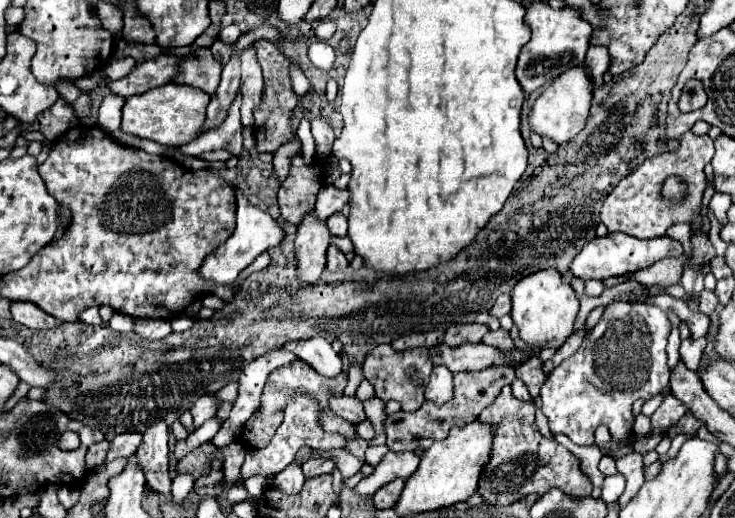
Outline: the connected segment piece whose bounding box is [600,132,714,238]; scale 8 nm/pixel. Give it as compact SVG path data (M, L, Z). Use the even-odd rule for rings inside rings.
M686 132L680 138L680 148L676 152L664 152L648 158L640 164L632 174L624 176L620 184L612 190L612 194L604 200L600 218L610 232L624 232L638 238L656 238L664 236L666 228L678 222L690 222L692 212L696 212L702 204L702 194L706 190L706 174L704 166L714 156L714 142L710 136L696 136L694 132ZM666 176L682 176L686 182L686 198L682 202L666 202L660 196L662 182Z

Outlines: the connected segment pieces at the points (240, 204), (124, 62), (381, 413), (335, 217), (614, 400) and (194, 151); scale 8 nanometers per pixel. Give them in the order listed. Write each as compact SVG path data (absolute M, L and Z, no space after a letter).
M236 190L236 230L234 234L222 244L216 248L214 254L210 254L202 268L198 270L200 276L204 280L212 280L212 282L220 282L220 284L228 284L228 282L234 282L236 276L254 262L254 258L274 246L280 246L286 232L282 228L282 224L278 220L274 220L268 212L262 212L258 210L256 206L252 206L248 202L248 198L242 194L242 190Z
M130 56L120 58L120 60L112 58L112 60L108 62L108 66L106 66L104 74L106 74L106 78L108 78L108 80L120 80L120 78L124 78L126 74L130 74L130 70L132 70L134 66L136 66L136 60L134 60L134 58L130 58Z
M380 398L368 400L364 402L364 412L368 416L368 420L372 422L374 430L376 430L376 440L370 444L384 444L386 442L386 430L384 430L384 422L386 422L386 410L384 410L384 402Z
M340 212L332 214L326 224L328 224L328 230L332 236L346 236L348 234L348 222Z
M618 300L606 306L600 322L584 336L584 342L578 348L578 352L566 358L558 368L554 368L540 390L542 412L548 418L550 430L566 434L578 446L594 444L594 430L600 424L604 424L610 430L610 436L616 442L632 438L632 426L634 426L632 402L638 398L648 400L668 386L670 370L666 366L666 342L670 328L672 328L670 318L658 306L618 302Z
M240 96L232 102L226 120L218 128L212 128L210 132L194 138L190 144L176 148L176 152L182 156L198 156L198 154L208 152L208 150L224 148L232 156L240 158L242 156L242 124L240 124L238 110L240 110Z

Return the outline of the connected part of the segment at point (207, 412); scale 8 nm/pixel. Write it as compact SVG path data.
M204 394L204 396L200 396L200 398L194 402L192 410L190 410L190 412L192 412L192 418L194 418L196 428L198 428L198 426L202 426L208 418L214 418L214 414L216 414L218 406L220 406L220 402L216 400L216 396L214 396L214 394Z

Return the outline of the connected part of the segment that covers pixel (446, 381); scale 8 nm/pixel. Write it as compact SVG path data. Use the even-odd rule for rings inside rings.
M434 366L430 382L426 386L424 398L434 404L446 404L454 398L454 384L452 384L452 372L442 366Z

